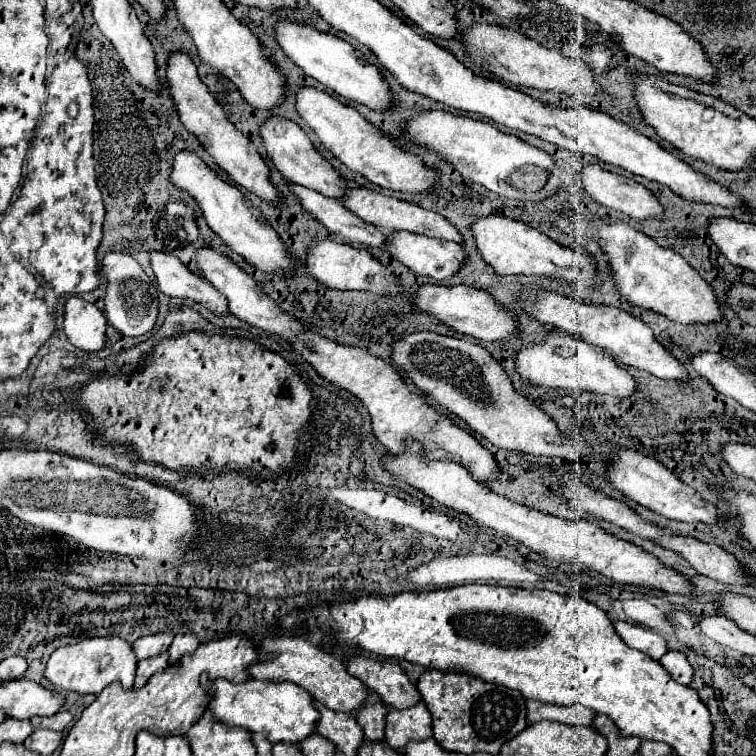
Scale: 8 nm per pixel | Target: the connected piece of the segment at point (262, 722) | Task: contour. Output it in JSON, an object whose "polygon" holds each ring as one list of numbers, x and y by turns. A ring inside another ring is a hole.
{"polygon":[[207,677,201,679,205,689,213,691,213,701,209,709,213,711,215,719,225,725,243,725,253,733,263,733,271,743,301,743,309,735,317,731,319,711,313,705,313,697,305,689,293,683,277,683,265,685,265,681,247,679,245,683,233,685,227,679,209,681]]}

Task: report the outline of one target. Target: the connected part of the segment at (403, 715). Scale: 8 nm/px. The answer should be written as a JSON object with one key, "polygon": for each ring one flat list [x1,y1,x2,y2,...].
{"polygon":[[419,701,413,709,389,709,385,741,395,749,403,751,411,741,423,741,433,737,431,715,423,701]]}

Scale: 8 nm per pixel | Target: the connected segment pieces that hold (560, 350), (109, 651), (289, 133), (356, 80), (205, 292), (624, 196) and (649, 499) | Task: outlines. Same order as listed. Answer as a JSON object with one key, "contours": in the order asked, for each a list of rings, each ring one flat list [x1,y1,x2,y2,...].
{"contours":[[[557,329,553,333,547,333,545,341,519,351,515,361,521,377,529,379,535,385,561,387,571,391,591,391,597,395,613,395,621,399,627,399,637,391,637,381,611,355,607,355,607,351]],[[91,637,75,645,65,645,57,649,47,663,45,677,57,689,77,693,101,693,113,681,119,681,125,689,131,689,135,681,135,669,137,657,127,641,123,641,121,637]],[[271,117,267,119,261,127,259,127,259,135,263,139,263,145,267,149,269,159,275,163,275,167,283,173,283,177,287,177,291,183,303,185,307,189,313,189,325,197,333,197,333,199,343,199,345,191,347,191,347,183,341,177,341,173,315,149,315,145,311,143,311,139,305,135,305,131,283,117]],[[279,21,275,31,277,31,277,41,281,49,287,53,287,57,295,65,299,65,305,71,305,75,313,77,315,81,319,81,321,85,335,91,347,101,365,105,375,111,389,111,393,107,393,93,385,77,381,75,379,67,371,65,365,59,365,55,351,43,341,41,335,35,321,33,311,25,301,25,293,21]],[[153,251,151,267,155,271,157,285,165,295,199,301,211,313,221,317,231,315,225,295,221,295,205,277,197,277,195,273,191,273,187,265,181,263,175,255]],[[587,165,581,173,587,193,601,205,643,221,663,215,659,199,635,179,603,171,599,165]],[[619,449,615,451,615,465,607,473,611,485,619,489,625,497,637,501,639,505,675,521,685,523,705,523,705,525,723,525,719,521,717,513,713,511,713,505,707,503,693,487,685,485,681,479,677,479,669,469,665,469,659,461,641,455,639,451,631,449]]]}

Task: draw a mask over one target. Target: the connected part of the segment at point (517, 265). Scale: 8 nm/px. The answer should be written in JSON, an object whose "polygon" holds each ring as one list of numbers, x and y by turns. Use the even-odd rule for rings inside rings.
{"polygon":[[485,217,479,219,475,225,471,225,471,231,475,233,477,239,477,249,481,253,481,257,495,269,495,273,499,275,535,275,535,277,551,277,557,281,565,281,569,285,575,285,579,281,579,287,593,287,595,285,595,277,597,277,597,265,595,259,583,251,583,249,571,249,571,247,563,247,559,243,555,243,553,239,549,239,547,235,531,229,529,225,521,223,521,221,513,221,507,217]]}

